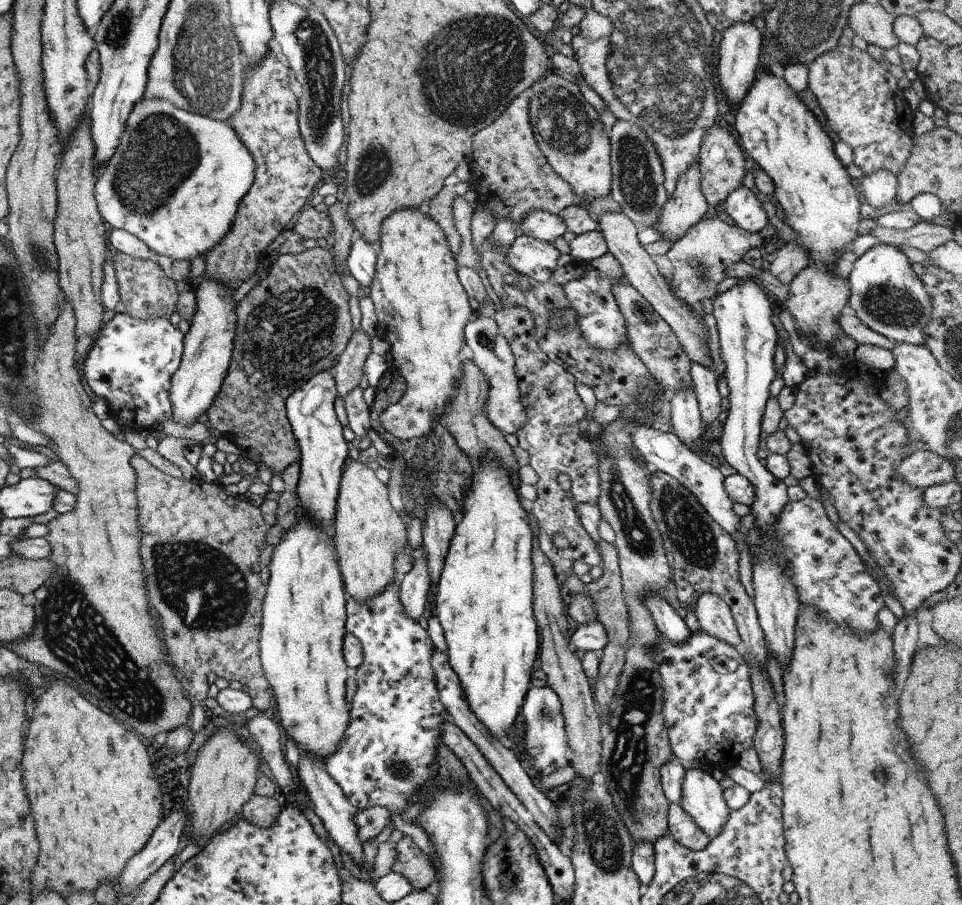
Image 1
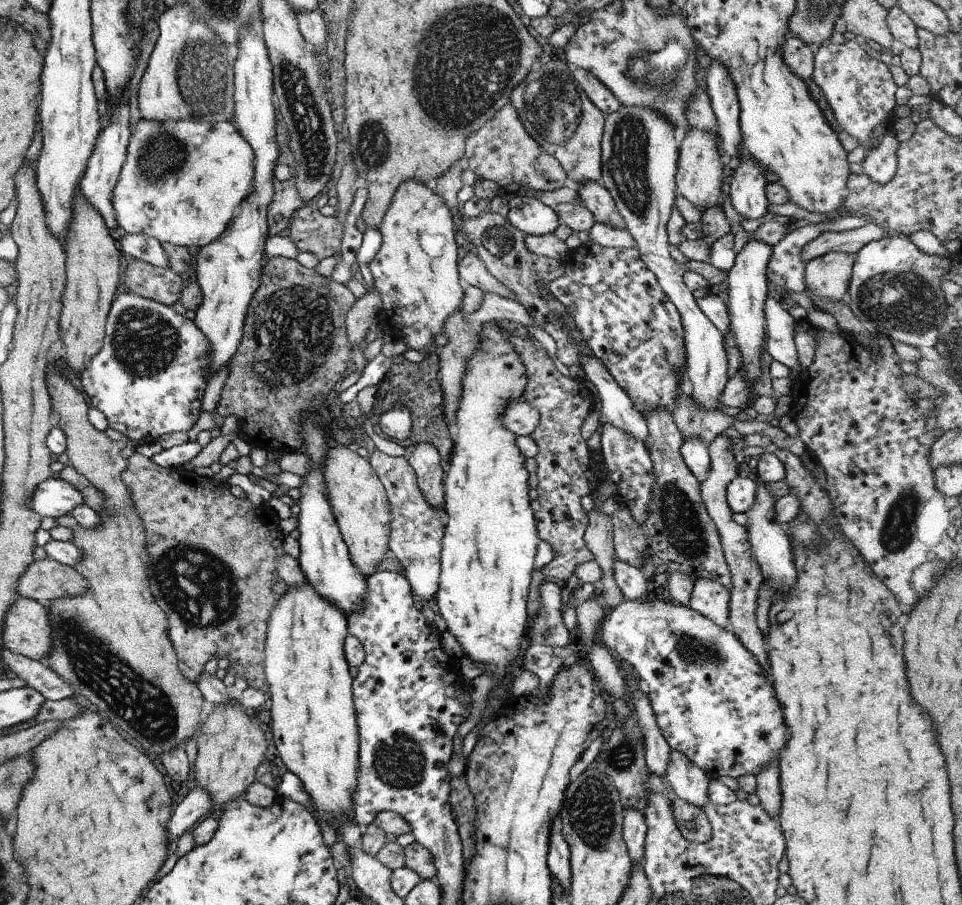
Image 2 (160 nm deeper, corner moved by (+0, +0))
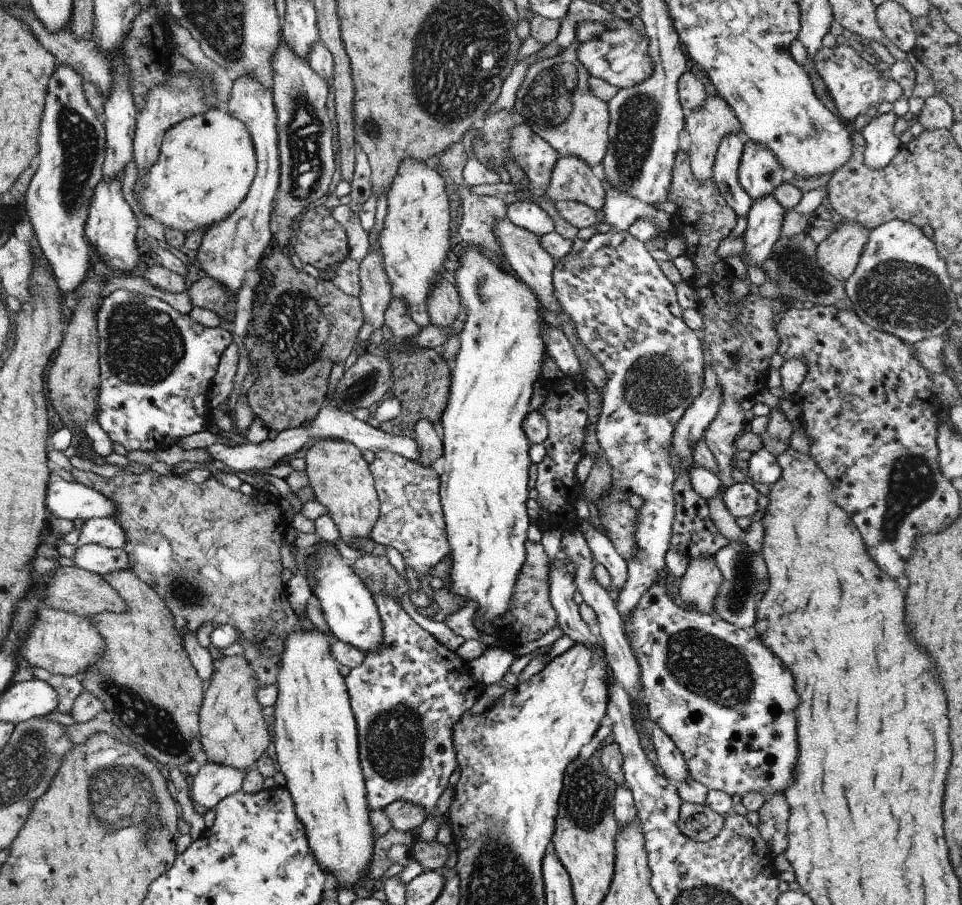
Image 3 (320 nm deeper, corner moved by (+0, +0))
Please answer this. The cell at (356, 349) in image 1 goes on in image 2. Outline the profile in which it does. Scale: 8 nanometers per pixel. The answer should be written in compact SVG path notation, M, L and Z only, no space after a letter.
M373 288L356 299L345 318L345 330L350 350L355 347L362 348L361 342L363 342L368 329L372 325L376 325L376 315L380 309L381 300Z

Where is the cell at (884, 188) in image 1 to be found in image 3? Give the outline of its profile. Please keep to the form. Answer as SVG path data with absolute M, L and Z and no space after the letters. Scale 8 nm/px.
M892 111L872 116L858 131L865 141L862 162L872 169L888 164L897 152L900 140L893 135L893 124L897 116Z

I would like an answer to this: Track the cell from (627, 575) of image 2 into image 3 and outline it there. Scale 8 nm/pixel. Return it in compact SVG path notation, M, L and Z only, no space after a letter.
M577 521L577 532L583 535L594 563L599 563L610 576L610 582L618 589L623 586L627 576L626 562L613 548L611 541L589 522Z

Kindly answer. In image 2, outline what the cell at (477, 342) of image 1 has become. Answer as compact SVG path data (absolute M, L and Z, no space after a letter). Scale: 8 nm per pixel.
M519 396L501 412L499 418L511 434L528 437L537 426L539 414L533 406L529 406L529 402L525 402L523 396Z

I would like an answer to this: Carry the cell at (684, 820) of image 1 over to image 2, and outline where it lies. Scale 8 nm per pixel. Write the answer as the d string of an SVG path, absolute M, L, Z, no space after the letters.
M679 798L673 800L670 808L675 827L687 842L704 843L711 838L711 827L700 808Z

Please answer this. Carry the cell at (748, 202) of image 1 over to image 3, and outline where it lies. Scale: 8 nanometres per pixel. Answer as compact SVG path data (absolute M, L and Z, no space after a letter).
M744 140L737 178L751 200L772 193L785 181L786 175L777 157L768 148L755 141Z

